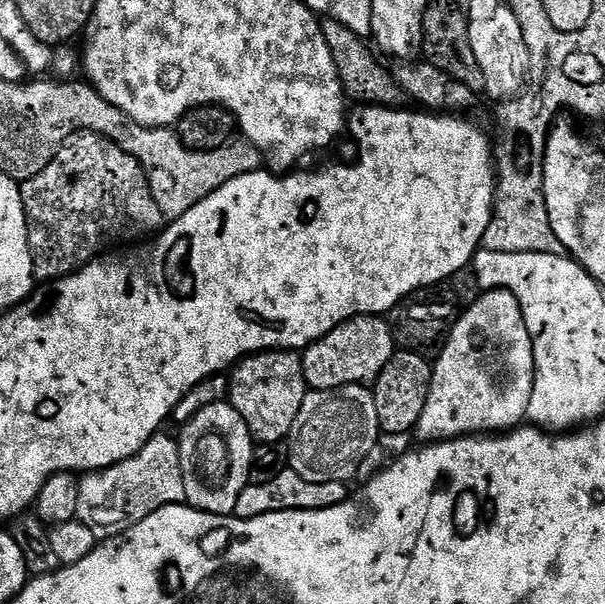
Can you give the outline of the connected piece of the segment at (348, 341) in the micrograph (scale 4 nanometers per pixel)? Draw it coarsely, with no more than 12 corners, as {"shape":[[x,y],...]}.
{"shape":[[358,316],[304,351],[310,391],[372,383],[392,325]]}

